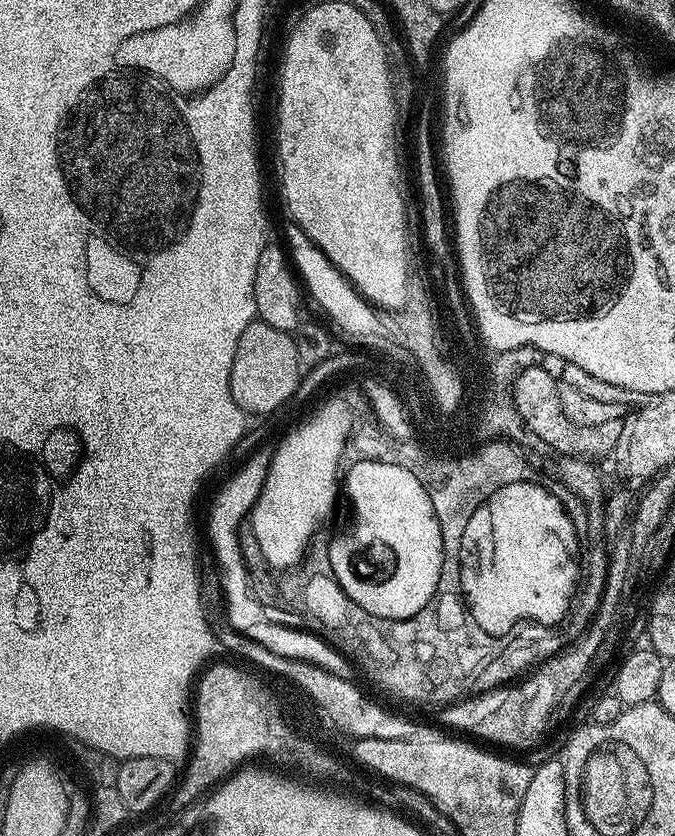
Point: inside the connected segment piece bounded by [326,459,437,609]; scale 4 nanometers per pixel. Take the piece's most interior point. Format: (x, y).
(406, 532)

